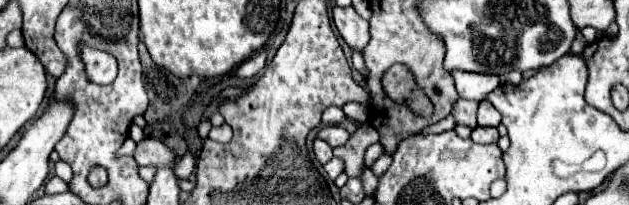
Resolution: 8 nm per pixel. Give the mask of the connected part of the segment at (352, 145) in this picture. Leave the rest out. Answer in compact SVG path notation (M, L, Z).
M361 124L359 130L347 140L347 144L333 150L333 154L345 162L347 176L357 176L357 178L361 176L363 154L377 140L379 140L379 132L375 132L371 124Z

